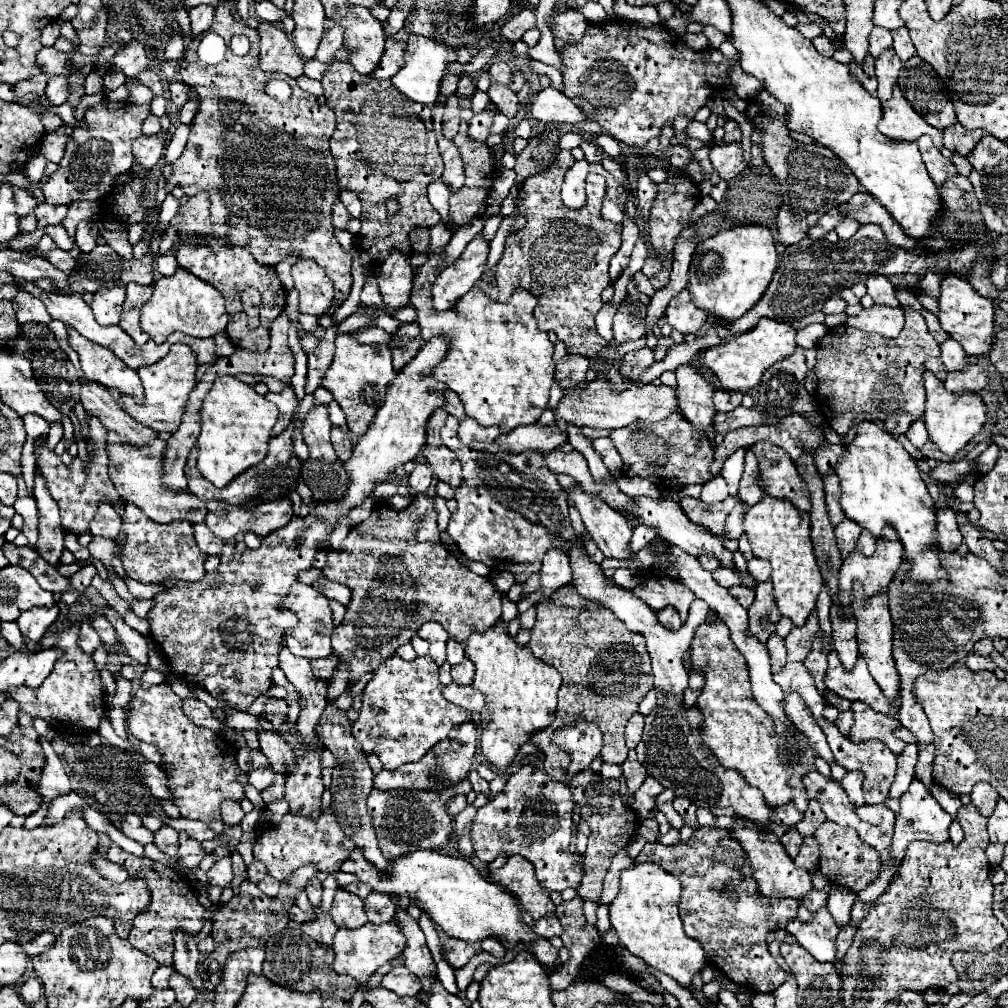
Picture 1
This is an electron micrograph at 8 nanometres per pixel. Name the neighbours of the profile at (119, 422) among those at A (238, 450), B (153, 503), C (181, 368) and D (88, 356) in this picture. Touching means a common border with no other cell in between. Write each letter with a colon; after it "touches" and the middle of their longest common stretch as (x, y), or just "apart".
A: apart
B: touches (128, 438)
C: touches (138, 421)
D: touches (96, 382)

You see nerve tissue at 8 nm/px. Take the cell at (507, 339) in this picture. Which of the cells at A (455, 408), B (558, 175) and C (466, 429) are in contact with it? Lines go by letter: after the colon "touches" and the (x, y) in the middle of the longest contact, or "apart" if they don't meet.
A: touches (460, 400)
B: touches (533, 310)
C: touches (484, 425)

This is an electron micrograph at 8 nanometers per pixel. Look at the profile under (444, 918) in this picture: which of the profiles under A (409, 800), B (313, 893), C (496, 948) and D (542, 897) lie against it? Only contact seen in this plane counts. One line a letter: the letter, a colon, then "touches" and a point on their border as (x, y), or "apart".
A: touches (412, 851)
B: apart
C: touches (496, 938)
D: touches (508, 890)

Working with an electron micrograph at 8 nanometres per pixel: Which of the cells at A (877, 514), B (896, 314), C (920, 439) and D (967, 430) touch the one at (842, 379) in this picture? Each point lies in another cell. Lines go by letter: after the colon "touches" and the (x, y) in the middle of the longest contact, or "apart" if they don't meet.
A: touches (867, 420)
B: touches (880, 333)
C: touches (911, 424)
D: touches (924, 394)

